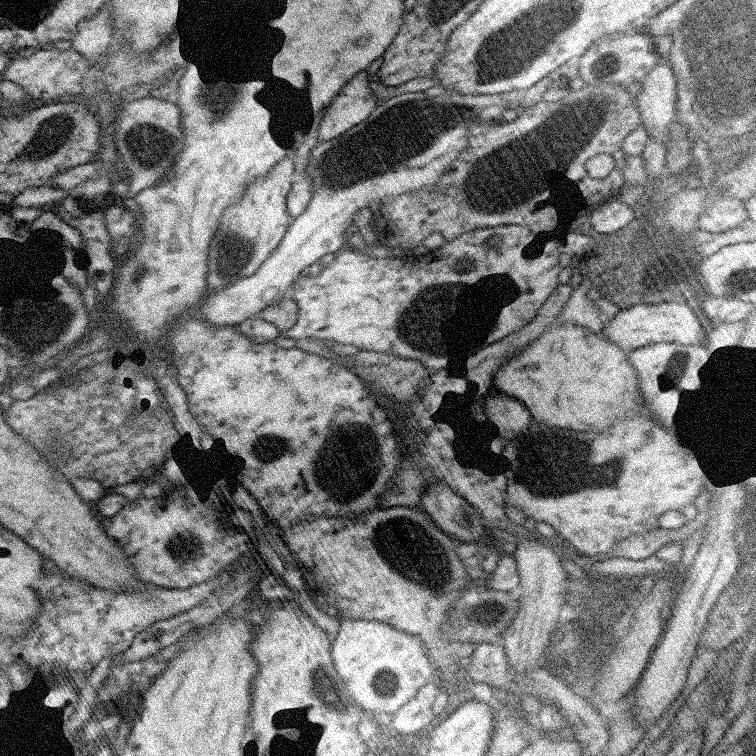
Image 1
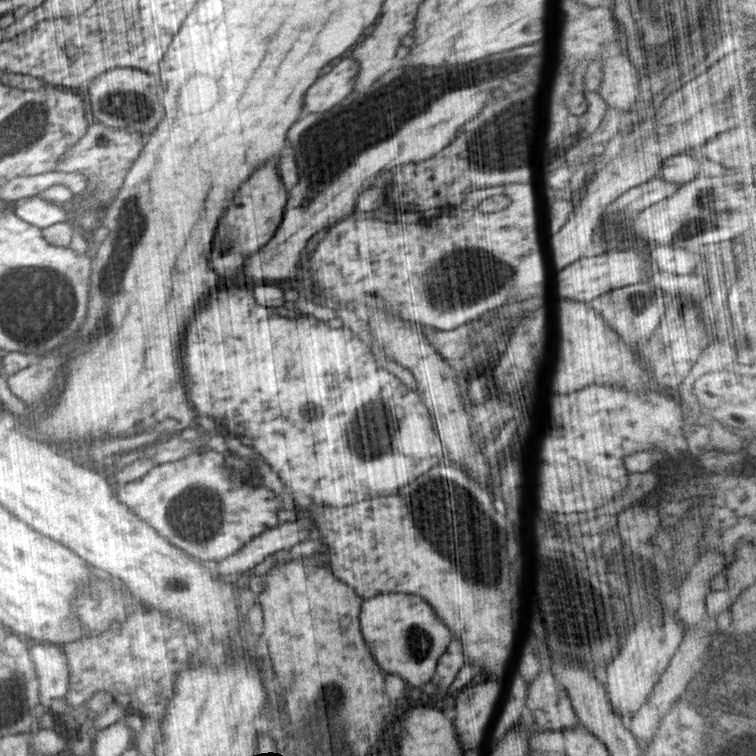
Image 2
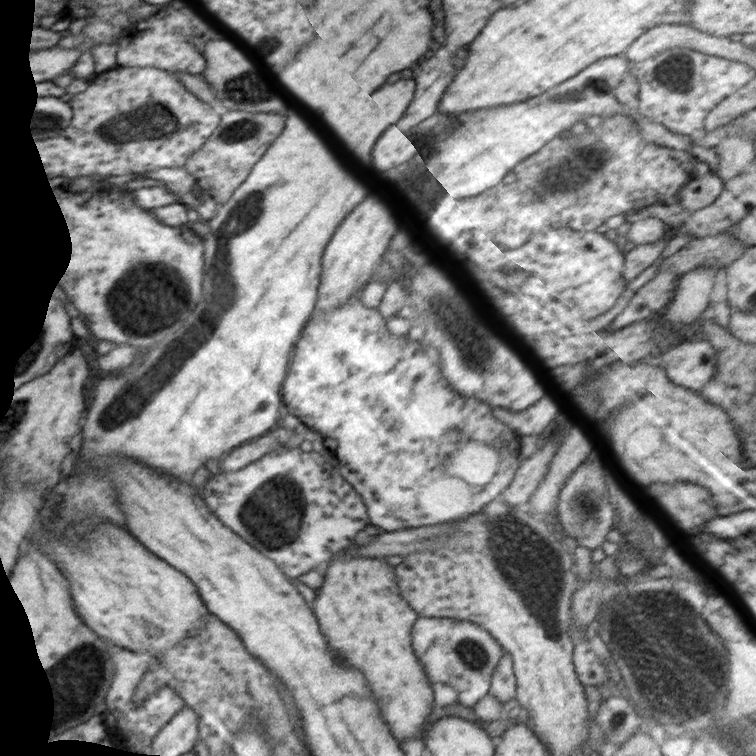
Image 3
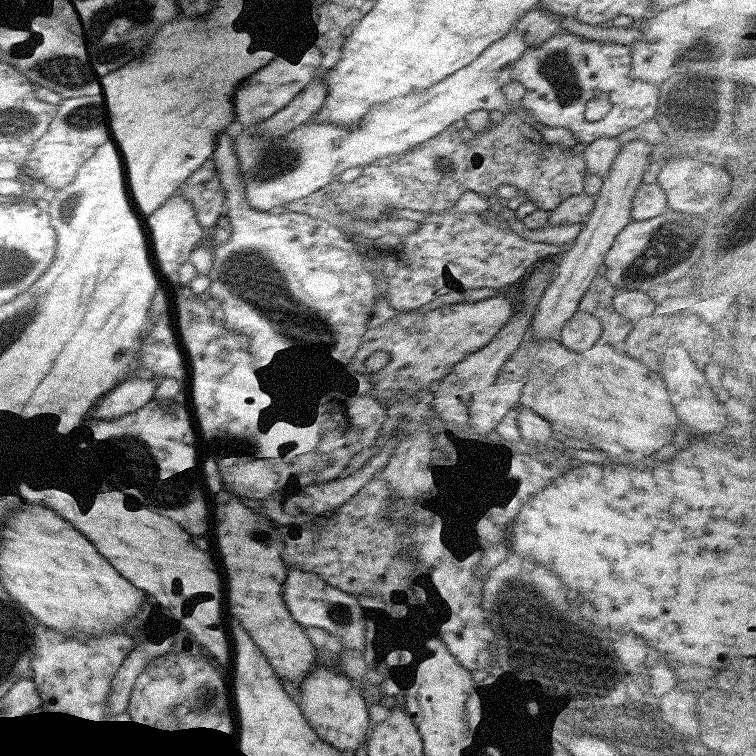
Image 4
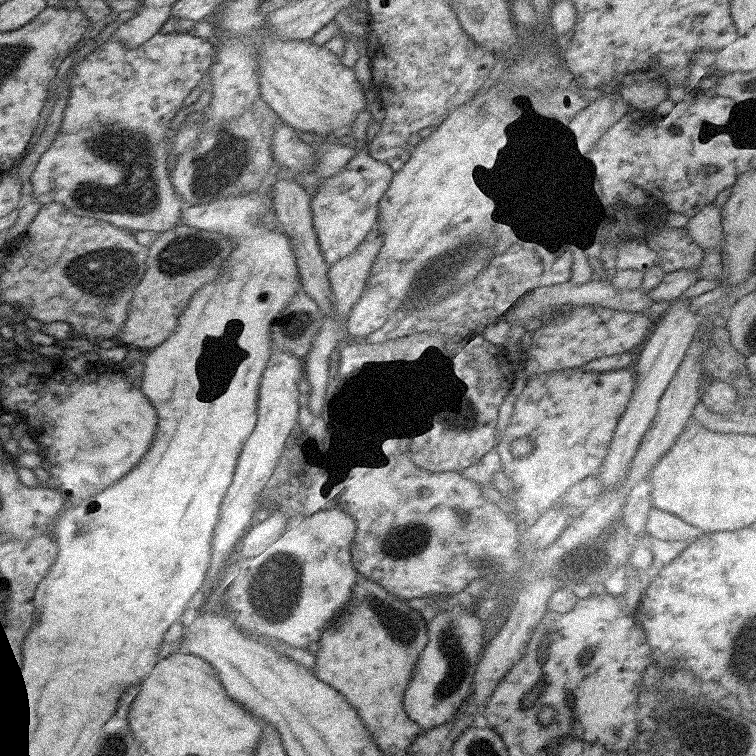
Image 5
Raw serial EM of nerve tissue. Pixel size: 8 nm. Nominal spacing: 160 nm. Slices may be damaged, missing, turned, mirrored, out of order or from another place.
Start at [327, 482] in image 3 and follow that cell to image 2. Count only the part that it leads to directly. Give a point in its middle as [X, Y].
[207, 505]

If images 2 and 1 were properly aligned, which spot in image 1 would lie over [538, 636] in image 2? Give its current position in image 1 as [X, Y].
[555, 688]

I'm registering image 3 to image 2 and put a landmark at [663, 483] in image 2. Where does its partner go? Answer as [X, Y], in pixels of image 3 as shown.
[738, 564]

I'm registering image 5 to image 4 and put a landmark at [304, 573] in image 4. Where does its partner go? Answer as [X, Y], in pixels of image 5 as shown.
[437, 673]

